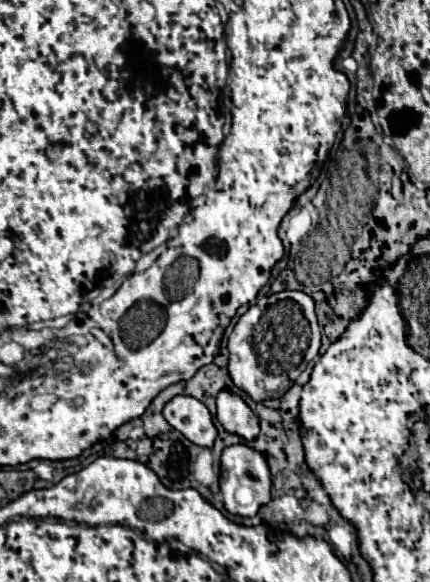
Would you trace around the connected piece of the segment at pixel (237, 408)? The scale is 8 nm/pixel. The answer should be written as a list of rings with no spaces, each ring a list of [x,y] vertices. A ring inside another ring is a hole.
[[[223,390],[217,396],[217,420],[227,432],[237,434],[247,442],[253,442],[259,434],[259,418],[255,412],[229,390]]]

